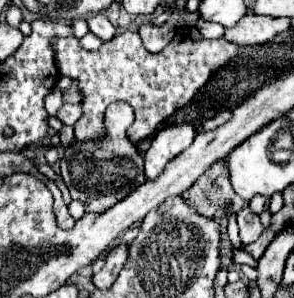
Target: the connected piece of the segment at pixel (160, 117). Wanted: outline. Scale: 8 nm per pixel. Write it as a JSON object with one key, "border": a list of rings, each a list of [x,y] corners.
{"border":[[[195,27],[179,29],[173,41],[159,53],[149,53],[137,31],[117,33],[111,41],[103,43],[97,51],[85,51],[75,37],[51,39],[55,51],[55,65],[61,75],[77,79],[79,93],[83,95],[83,115],[73,125],[77,141],[99,141],[105,137],[103,115],[113,101],[125,101],[135,111],[135,123],[127,129],[131,143],[147,139],[155,133],[159,123],[171,117],[177,109],[187,105],[193,95],[209,81],[211,73],[229,63],[237,55],[237,45],[225,39],[203,39]]]}

